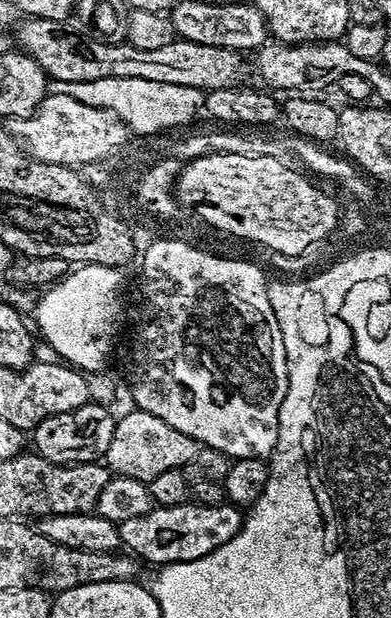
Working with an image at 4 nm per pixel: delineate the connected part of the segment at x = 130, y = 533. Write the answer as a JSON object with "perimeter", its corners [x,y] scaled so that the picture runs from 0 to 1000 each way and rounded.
{"perimeter":[[[496,812],[419,822],[389,819],[381,832],[358,832],[302,850],[304,879],[338,901],[379,906],[394,916],[494,909],[494,903],[524,903],[524,896],[545,896],[555,883],[575,883],[575,877],[616,858],[621,837],[624,830],[588,812],[555,819]]]}

